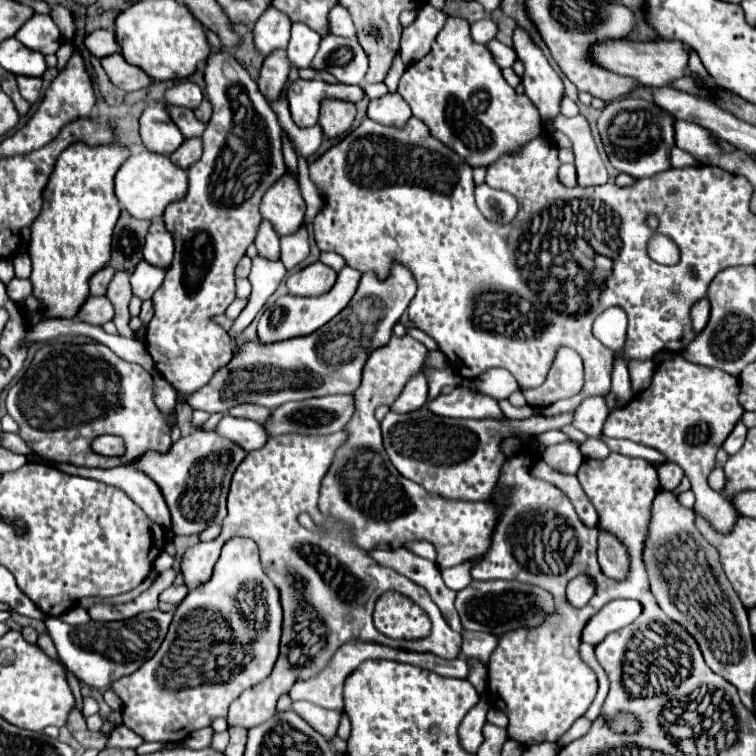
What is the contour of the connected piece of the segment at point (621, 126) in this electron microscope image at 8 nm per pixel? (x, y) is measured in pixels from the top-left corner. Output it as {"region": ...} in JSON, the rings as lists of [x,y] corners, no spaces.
{"region":[[[623,98],[607,104],[597,120],[605,152],[615,170],[625,172],[633,178],[655,176],[657,172],[669,170],[669,152],[675,146],[675,118],[659,108],[653,100]]]}

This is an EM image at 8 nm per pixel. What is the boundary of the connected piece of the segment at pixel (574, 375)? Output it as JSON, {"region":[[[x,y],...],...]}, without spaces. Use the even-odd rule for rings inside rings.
{"region":[[[561,346],[547,374],[547,380],[537,388],[525,388],[525,400],[533,408],[545,408],[557,400],[579,394],[581,388],[583,388],[581,356],[573,348]]]}

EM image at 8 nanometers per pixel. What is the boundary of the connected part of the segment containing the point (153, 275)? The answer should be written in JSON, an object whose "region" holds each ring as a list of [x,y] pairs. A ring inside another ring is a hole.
{"region":[[[141,260],[137,264],[137,268],[133,270],[129,282],[131,282],[131,290],[133,290],[133,296],[141,298],[141,300],[149,300],[155,290],[161,286],[165,278],[165,270],[161,268],[153,268],[151,264],[147,264],[145,260]]]}

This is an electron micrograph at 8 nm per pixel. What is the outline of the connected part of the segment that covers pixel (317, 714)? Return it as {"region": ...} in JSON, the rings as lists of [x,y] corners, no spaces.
{"region":[[[293,702],[291,708],[305,720],[309,722],[319,734],[323,734],[327,740],[333,738],[337,734],[339,728],[339,720],[341,720],[341,710],[325,710],[325,708],[317,708],[315,704],[309,702]]]}

